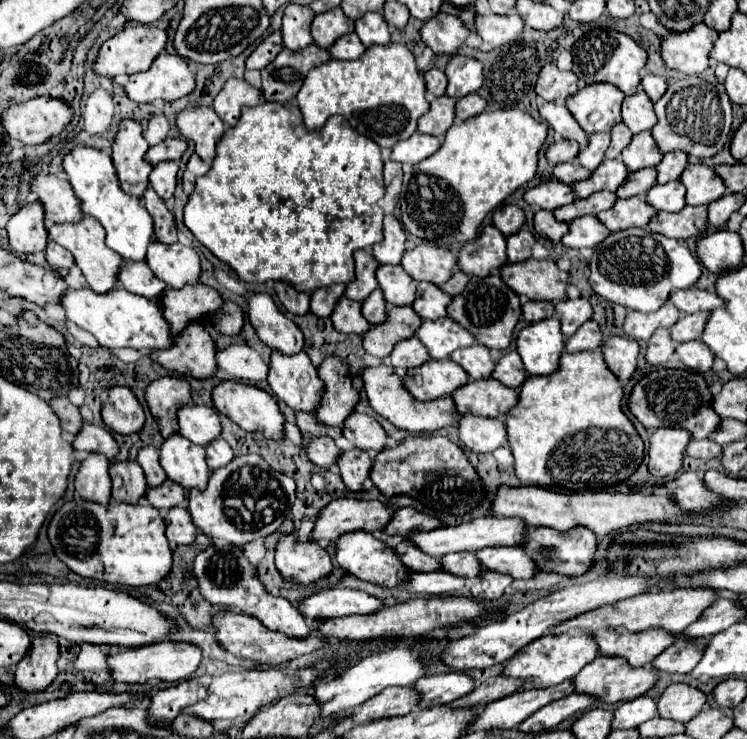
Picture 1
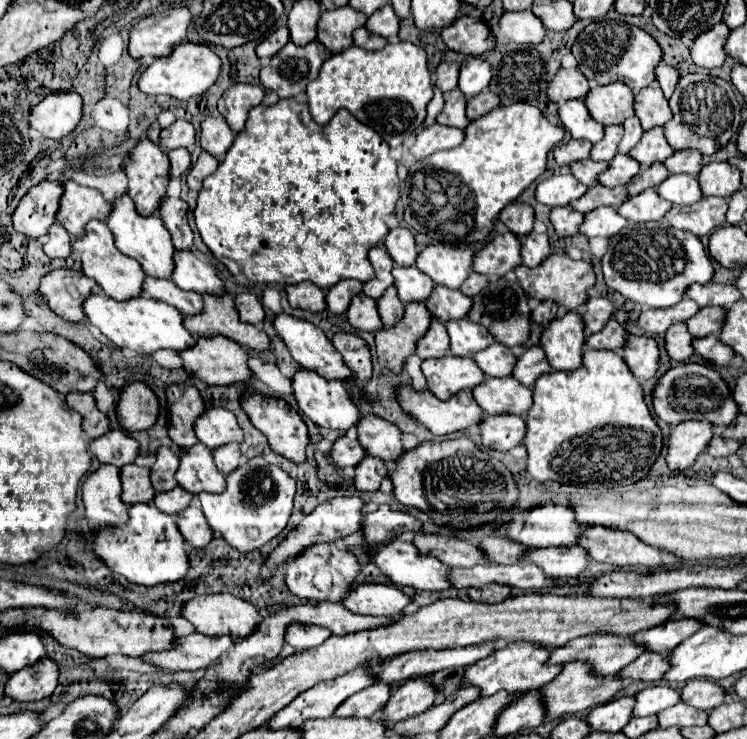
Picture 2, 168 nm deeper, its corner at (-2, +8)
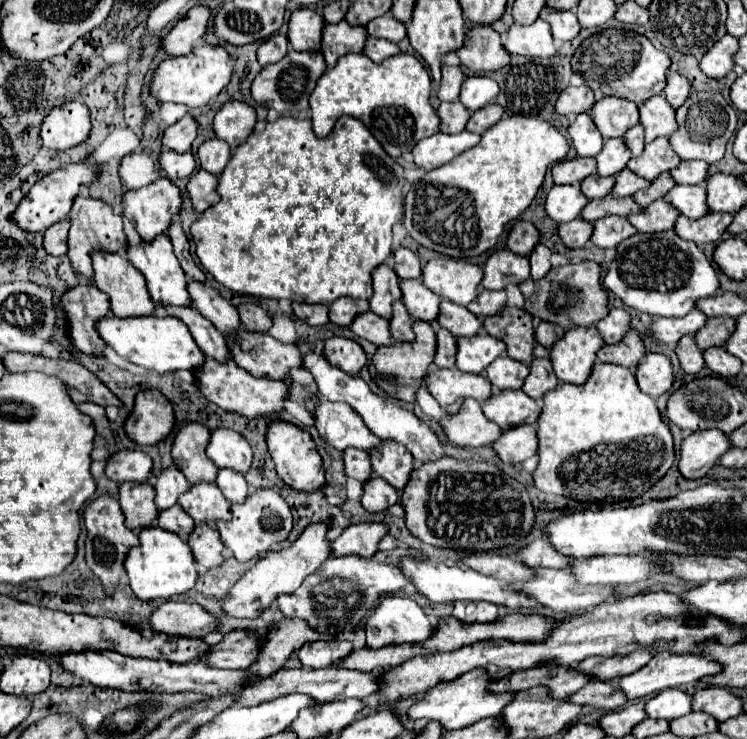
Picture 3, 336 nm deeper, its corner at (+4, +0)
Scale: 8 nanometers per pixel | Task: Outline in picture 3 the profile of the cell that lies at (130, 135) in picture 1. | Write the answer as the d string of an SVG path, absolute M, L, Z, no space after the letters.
M160 176L144 188L126 190L122 196L124 218L134 222L136 232L144 242L164 234L172 216L180 210L180 190L168 178Z

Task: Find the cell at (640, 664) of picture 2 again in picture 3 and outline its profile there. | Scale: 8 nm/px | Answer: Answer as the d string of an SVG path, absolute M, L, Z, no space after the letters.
M592 680L584 688L580 688L576 694L572 694L570 702L598 706L598 708L606 708L606 710L618 710L628 700L624 700L624 692L620 692L620 688L616 688L614 682Z

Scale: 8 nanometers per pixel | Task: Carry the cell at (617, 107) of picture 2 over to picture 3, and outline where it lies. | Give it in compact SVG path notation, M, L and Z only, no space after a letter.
M602 96L590 110L590 116L604 138L624 136L624 132L638 124L638 106L630 100Z

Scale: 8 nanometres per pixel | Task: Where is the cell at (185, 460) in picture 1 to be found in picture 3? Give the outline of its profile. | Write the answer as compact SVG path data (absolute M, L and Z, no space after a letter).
M190 484L188 492L180 496L178 504L196 520L196 522L210 522L228 520L230 518L230 504L224 500L224 494L216 484Z

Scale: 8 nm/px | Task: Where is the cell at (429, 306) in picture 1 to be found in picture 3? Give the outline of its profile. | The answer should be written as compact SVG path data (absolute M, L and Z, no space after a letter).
M448 300L440 302L440 314L436 322L450 330L454 336L474 336L482 330L482 322L478 316L468 312L468 308L460 304L452 304Z

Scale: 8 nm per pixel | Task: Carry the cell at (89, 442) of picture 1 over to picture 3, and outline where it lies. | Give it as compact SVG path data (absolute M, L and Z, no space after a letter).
M118 450L106 460L106 476L114 482L148 482L152 460L140 450Z

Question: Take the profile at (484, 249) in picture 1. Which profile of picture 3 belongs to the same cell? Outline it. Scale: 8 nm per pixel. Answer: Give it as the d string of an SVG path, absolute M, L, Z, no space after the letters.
M508 248L494 250L484 264L482 286L488 290L502 290L506 284L520 284L530 278L528 258L508 252Z

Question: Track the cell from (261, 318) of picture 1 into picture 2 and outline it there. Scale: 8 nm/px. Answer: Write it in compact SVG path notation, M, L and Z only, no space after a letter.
M280 312L276 318L274 318L274 328L276 332L280 334L280 338L286 342L292 358L302 366L302 368L308 368L308 370L314 370L318 372L320 376L324 376L326 380L340 380L340 382L350 382L350 378L354 376L352 370L344 364L342 356L336 352L336 348L332 346L332 342L326 338L326 334L306 322L306 320L300 320L300 318L294 318L294 316L288 316L284 312Z

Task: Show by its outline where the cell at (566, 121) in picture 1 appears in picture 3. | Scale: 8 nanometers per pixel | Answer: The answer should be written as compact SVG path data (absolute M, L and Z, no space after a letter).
M578 114L576 120L568 126L568 134L578 156L596 156L604 146L604 138L596 130L590 114Z

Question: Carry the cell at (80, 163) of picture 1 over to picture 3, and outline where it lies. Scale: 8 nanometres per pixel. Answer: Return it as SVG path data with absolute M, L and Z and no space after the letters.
M166 234L156 236L156 240L152 240L152 244L144 244L144 242L140 242L138 246L128 244L126 258L146 278L148 292L150 292L150 296L152 296L152 300L156 304L192 306L188 290L186 290L186 276L184 276L184 272L182 272L182 268L178 264L178 258L172 252L172 244L170 244L170 238Z

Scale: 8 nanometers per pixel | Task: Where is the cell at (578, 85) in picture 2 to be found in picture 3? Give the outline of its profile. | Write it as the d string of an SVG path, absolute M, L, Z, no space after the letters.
M568 86L560 92L556 100L556 112L562 116L588 112L594 106L596 98L588 86Z

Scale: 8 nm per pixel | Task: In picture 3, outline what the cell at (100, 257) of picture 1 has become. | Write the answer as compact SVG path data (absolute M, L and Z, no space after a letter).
M92 252L92 266L94 266L92 282L94 282L94 286L98 290L108 294L112 314L116 314L120 318L128 318L128 316L148 316L148 314L154 312L156 304L152 302L152 298L148 294L144 276L128 260L124 260L122 254L116 254L116 252Z

